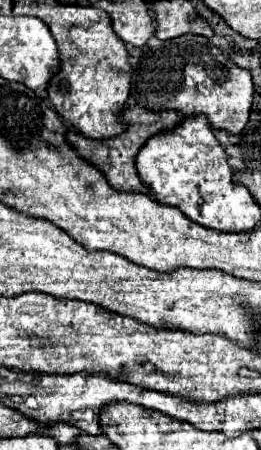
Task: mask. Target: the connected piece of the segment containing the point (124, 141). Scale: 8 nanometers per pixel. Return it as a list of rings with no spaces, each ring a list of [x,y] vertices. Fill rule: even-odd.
[[[128,107],[122,115],[122,119],[126,119],[128,127],[124,133],[116,135],[116,137],[110,137],[110,139],[88,139],[80,133],[68,133],[68,141],[70,145],[84,157],[88,159],[88,163],[92,163],[94,167],[98,167],[108,183],[118,189],[118,191],[138,191],[138,193],[152,193],[152,189],[140,179],[138,171],[136,171],[136,155],[138,151],[142,149],[142,145],[162,133],[162,131],[170,131],[174,129],[178,123],[180,123],[180,113],[176,111],[144,111],[142,107]]]

